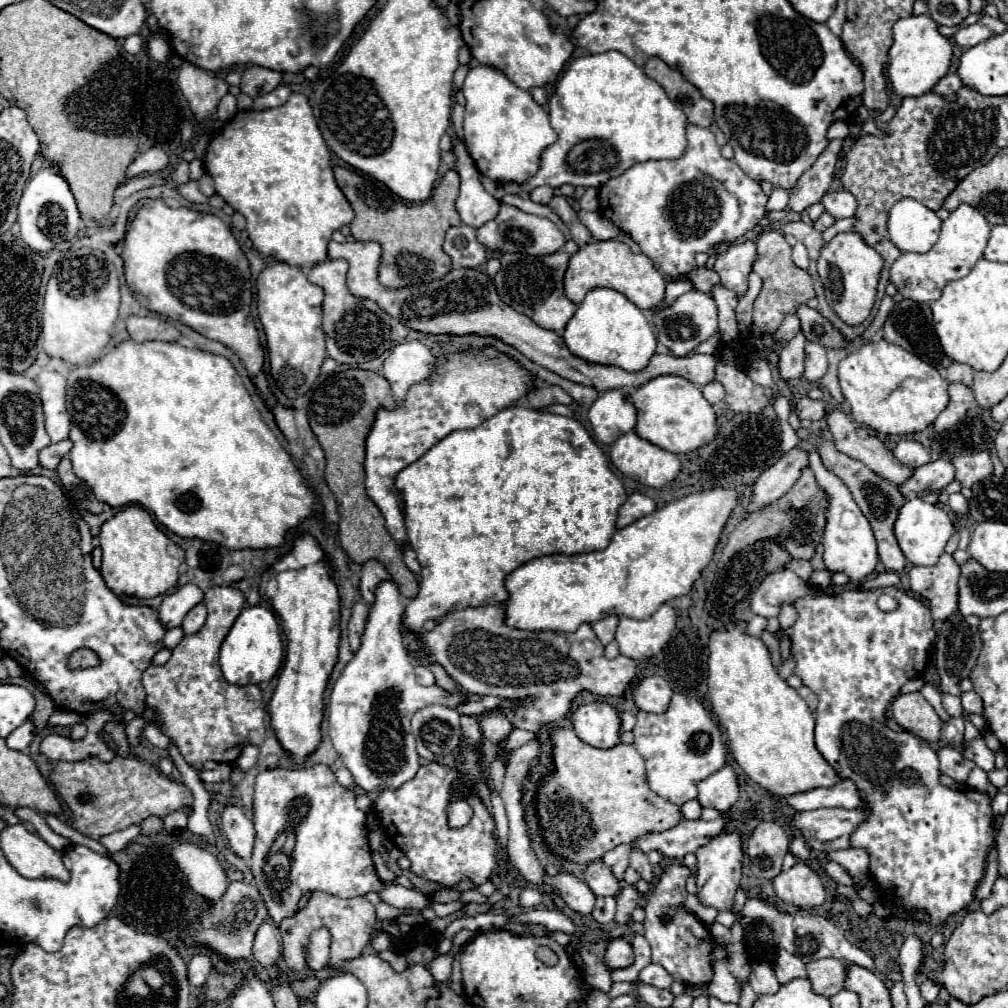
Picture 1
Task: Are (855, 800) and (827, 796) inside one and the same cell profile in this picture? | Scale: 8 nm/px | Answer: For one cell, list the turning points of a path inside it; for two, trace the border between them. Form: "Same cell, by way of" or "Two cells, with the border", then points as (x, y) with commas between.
Same cell, by way of (841, 798)

